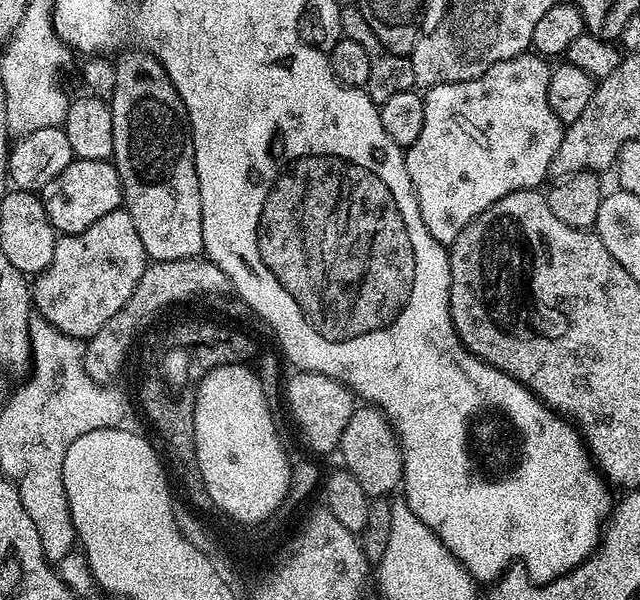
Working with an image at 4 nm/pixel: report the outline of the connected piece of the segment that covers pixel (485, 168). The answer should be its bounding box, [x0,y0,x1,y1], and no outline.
[404,51,565,247]

